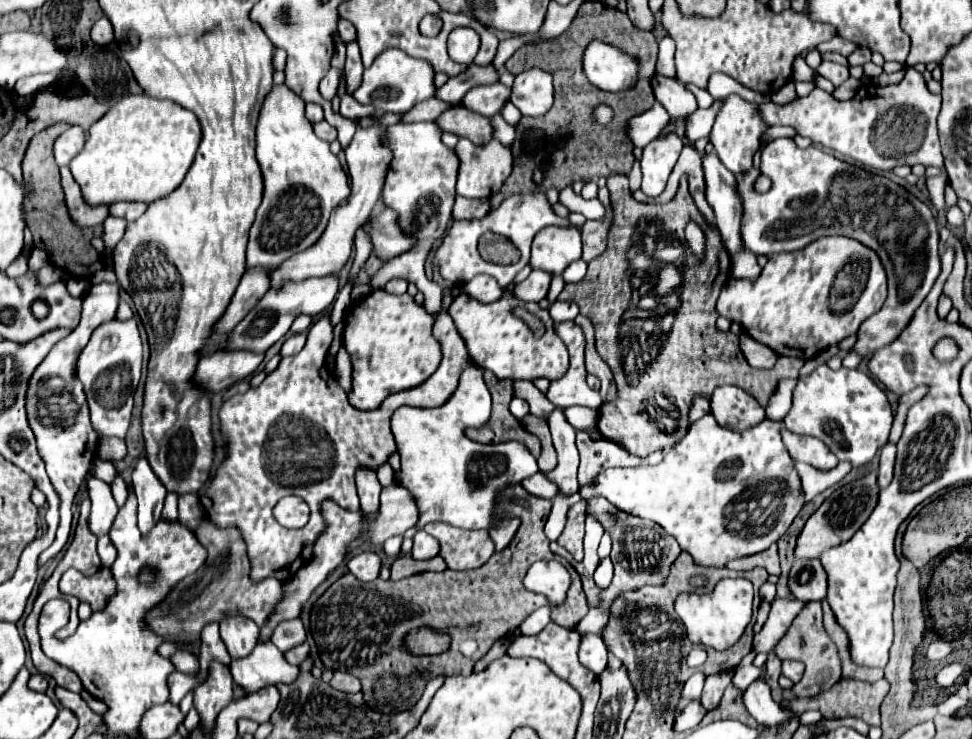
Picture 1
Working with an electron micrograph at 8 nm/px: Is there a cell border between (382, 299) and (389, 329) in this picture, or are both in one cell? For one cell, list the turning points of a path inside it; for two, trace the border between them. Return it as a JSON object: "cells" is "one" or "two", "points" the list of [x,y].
{"cells":"one","points":[[382,314]]}

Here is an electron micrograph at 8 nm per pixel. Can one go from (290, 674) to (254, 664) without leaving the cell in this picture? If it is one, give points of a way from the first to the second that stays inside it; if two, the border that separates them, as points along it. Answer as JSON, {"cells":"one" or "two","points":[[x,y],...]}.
{"cells":"one","points":[[272,670]]}

